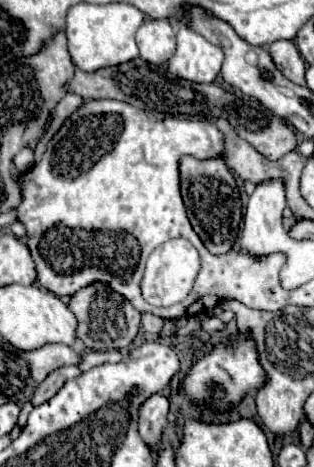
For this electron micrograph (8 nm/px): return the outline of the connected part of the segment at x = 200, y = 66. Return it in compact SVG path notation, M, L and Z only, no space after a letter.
M189 27L177 31L177 51L169 59L169 73L193 83L211 83L223 63L223 51Z

